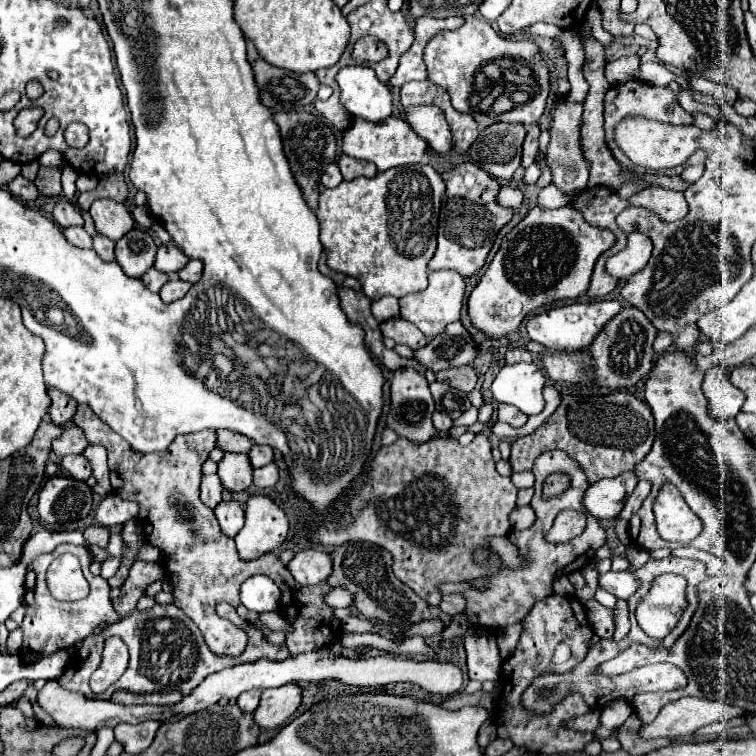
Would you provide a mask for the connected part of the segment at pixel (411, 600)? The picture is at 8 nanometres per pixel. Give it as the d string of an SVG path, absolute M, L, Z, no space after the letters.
M356 541L356 543L344 543L336 547L332 553L332 577L328 577L328 583L334 587L346 587L350 593L356 595L354 607L366 617L366 619L378 619L388 625L396 627L408 627L420 621L428 619L442 619L444 627L452 623L452 617L442 613L438 607L428 605L422 601L410 587L406 587L400 579L392 573L392 555L386 549L380 549L378 545Z

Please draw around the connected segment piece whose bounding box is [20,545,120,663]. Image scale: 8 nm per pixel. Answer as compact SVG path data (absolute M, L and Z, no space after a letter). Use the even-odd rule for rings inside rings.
M60 545L56 547L52 553L44 553L44 555L38 555L32 559L32 563L28 565L26 569L26 587L32 587L32 601L24 601L24 609L26 609L26 615L24 615L24 621L20 625L22 633L24 633L24 639L22 639L22 651L20 651L20 657L24 663L30 663L30 661L36 661L40 657L46 657L58 649L68 649L72 645L76 645L76 641L88 637L96 627L100 627L102 623L116 623L120 621L120 615L116 613L116 609L112 607L112 599L110 599L110 587L106 583L106 579L102 577L94 577L90 571L88 571L88 565L92 563L92 557L88 553L88 549L84 547L76 547L76 545ZM64 551L70 551L74 553L76 557L80 557L80 563L82 563L82 571L84 571L84 577L88 579L90 583L90 595L86 599L80 599L80 601L72 601L72 603L62 603L62 601L56 601L50 593L48 593L48 587L46 587L46 569L48 565L52 563L54 557L58 557L60 553Z

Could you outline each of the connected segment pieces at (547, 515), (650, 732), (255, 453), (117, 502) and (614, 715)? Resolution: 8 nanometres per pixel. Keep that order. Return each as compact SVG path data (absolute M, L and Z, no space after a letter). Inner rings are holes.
M546 451L546 453L542 453L534 461L532 473L536 475L536 483L534 483L534 491L536 493L532 497L530 507L536 513L536 521L534 521L534 525L530 529L512 531L508 535L510 543L518 547L518 553L524 559L524 563L516 571L512 567L508 567L506 563L502 563L496 573L484 577L482 589L468 589L468 591L462 593L464 599L466 599L464 613L468 615L472 627L480 627L480 629L488 629L488 631L502 631L508 625L520 623L520 619L530 611L530 607L536 601L540 601L540 599L544 599L544 597L548 597L552 593L554 579L560 577L566 571L568 565L570 565L570 573L582 569L590 561L590 557L594 555L594 547L598 551L604 545L604 541L606 541L604 529L600 527L600 523L594 517L586 517L586 529L574 539L570 539L566 543L550 543L550 541L546 541L546 531L552 527L556 515L562 509L574 509L574 511L586 513L586 509L582 507L582 495L588 489L588 481L586 481L584 471L580 469L580 463L576 459L572 459L572 457L568 457L564 451ZM552 471L566 471L572 477L572 483L570 483L570 489L564 491L560 497L544 501L542 499L542 483Z
M684 697L672 701L662 707L662 713L638 729L642 739L658 739L658 737L684 737L692 735L696 729L718 721L718 719L732 719L740 717L742 709L720 703L720 701L706 701L698 697Z
M254 445L254 447L250 449L248 457L250 457L252 467L264 467L264 465L272 463L274 453L272 453L272 447L268 447L268 445Z
M110 493L102 499L102 503L96 509L96 521L104 527L112 525L124 525L130 519L136 519L140 513L140 507L134 501L124 501L118 495Z
M610 701L604 709L602 709L602 717L600 717L600 729L596 731L596 739L606 739L612 735L612 731L616 727L620 727L628 717L632 715L632 707L628 701Z

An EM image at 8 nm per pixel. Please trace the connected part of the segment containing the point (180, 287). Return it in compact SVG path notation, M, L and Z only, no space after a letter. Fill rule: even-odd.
M170 277L170 281L160 289L160 299L162 299L164 303L172 303L172 301L184 297L190 287L192 287L190 283L180 281L178 277Z

